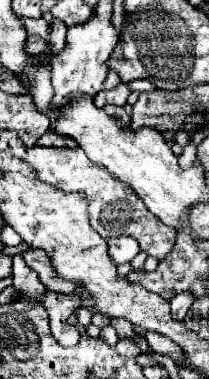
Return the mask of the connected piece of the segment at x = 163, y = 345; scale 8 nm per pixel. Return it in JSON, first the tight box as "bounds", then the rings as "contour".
{"bounds":[147,332,181,360],"contour":[[[147,332],[147,342],[149,346],[159,352],[159,354],[169,354],[173,360],[179,360],[181,358],[181,350],[177,348],[177,344],[173,344],[169,338],[161,336],[161,334],[155,334],[155,332]]]}

